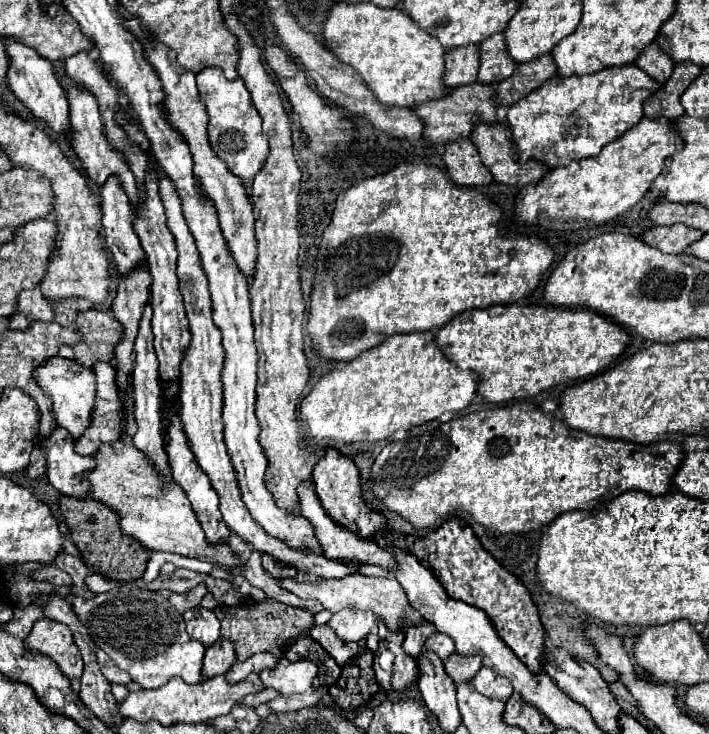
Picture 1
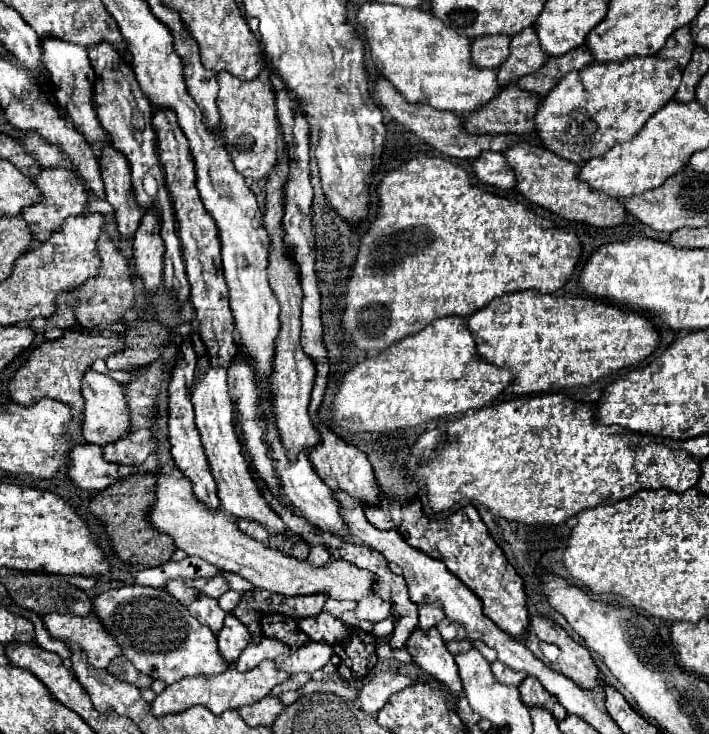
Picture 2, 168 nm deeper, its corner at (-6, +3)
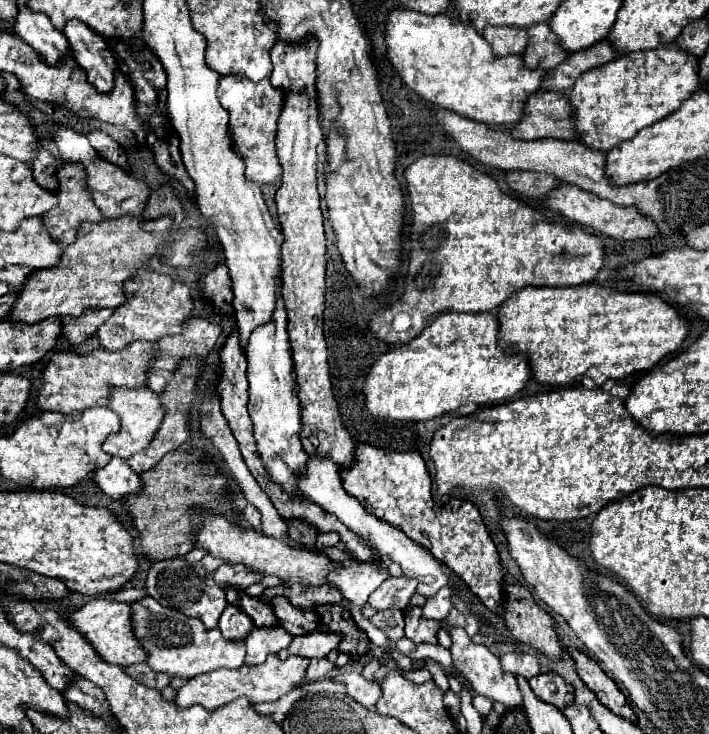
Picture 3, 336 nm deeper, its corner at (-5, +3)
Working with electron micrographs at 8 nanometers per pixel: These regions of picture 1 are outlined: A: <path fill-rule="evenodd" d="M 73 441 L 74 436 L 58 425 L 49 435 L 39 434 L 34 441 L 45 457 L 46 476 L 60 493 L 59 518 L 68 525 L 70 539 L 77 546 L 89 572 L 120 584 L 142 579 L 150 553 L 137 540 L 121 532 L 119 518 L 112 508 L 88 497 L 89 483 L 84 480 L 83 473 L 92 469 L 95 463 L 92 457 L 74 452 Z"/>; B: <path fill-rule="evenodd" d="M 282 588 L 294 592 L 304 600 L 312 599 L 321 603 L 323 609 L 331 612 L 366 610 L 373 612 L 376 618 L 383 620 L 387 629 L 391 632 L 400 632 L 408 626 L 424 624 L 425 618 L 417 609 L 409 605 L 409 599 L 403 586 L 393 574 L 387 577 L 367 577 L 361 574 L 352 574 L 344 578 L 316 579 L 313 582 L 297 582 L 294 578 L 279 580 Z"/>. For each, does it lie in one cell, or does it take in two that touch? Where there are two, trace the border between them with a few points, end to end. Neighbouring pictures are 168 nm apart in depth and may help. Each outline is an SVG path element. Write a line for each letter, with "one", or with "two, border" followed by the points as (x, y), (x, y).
A: two, border (60, 495), (64, 494), (77, 498), (87, 497)
B: one

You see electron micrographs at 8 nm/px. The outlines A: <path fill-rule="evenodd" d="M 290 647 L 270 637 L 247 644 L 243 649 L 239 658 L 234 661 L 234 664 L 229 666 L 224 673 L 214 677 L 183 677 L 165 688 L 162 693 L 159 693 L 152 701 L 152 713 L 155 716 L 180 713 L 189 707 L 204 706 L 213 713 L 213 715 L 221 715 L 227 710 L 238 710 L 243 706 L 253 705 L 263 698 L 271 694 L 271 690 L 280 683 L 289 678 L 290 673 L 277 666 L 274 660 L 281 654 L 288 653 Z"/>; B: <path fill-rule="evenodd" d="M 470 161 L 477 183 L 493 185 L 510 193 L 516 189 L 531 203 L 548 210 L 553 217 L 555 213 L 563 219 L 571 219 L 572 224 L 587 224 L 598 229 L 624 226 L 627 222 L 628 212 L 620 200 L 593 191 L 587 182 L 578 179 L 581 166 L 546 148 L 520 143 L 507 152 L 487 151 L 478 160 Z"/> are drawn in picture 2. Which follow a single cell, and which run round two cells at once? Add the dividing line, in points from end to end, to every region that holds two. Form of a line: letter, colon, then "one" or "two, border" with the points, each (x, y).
A: two, border (273, 660), (265, 659), (258, 665), (245, 671), (240, 671), (232, 665)
B: two, border (504, 153), (506, 161), (515, 175), (515, 188)

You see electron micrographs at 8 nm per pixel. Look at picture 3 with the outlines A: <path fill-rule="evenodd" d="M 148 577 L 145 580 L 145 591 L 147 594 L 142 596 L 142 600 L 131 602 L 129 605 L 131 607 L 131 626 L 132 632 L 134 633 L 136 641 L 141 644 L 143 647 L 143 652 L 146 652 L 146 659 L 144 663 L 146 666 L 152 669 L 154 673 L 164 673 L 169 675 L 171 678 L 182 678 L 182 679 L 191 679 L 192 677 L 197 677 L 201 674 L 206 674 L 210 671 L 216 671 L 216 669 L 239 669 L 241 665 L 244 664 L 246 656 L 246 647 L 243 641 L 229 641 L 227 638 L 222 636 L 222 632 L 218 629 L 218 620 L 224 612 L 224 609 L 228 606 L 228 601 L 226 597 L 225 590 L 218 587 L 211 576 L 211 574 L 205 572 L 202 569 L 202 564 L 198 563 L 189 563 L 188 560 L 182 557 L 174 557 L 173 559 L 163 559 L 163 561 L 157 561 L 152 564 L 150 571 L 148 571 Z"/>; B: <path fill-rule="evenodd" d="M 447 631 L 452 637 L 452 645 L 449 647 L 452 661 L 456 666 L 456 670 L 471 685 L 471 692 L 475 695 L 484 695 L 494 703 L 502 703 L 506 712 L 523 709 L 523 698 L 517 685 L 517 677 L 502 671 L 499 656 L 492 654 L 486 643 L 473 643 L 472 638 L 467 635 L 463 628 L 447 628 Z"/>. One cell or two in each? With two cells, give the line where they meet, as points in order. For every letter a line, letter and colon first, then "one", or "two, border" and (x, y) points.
A: two, border (147, 594), (166, 606), (196, 617), (207, 628), (216, 626)
B: one

